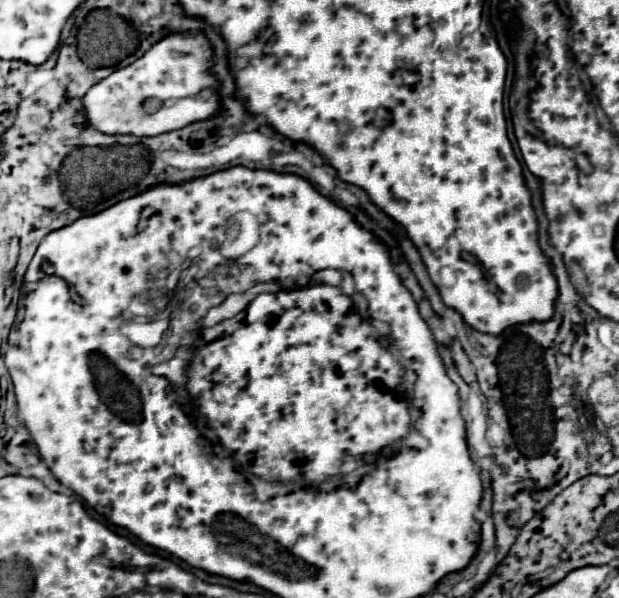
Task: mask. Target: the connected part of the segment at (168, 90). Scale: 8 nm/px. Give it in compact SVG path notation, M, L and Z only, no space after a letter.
M186 32L186 34L170 34L158 44L154 44L142 58L138 58L134 64L112 72L108 78L92 86L84 98L82 98L82 116L84 116L84 126L92 126L98 132L106 136L120 136L120 134L130 134L130 136L158 136L164 132L172 132L178 128L184 128L192 122L212 118L218 114L220 104L218 104L218 80L210 72L212 66L212 50L208 40L202 34Z

